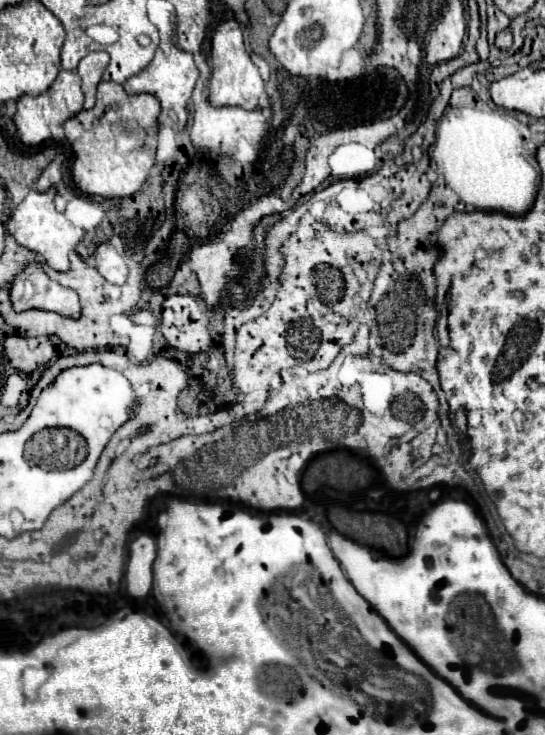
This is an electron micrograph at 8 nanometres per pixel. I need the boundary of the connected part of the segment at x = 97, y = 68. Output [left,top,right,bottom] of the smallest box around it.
[78,52,110,110]

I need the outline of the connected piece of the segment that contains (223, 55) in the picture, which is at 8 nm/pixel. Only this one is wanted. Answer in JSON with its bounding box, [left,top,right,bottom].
[210,20,264,110]

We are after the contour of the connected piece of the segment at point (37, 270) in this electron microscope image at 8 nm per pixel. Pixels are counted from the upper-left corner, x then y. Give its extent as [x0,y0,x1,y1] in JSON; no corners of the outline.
[10,262,80,318]

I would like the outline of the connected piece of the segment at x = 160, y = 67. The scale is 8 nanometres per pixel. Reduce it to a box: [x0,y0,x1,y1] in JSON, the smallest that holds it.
[124,46,198,126]

